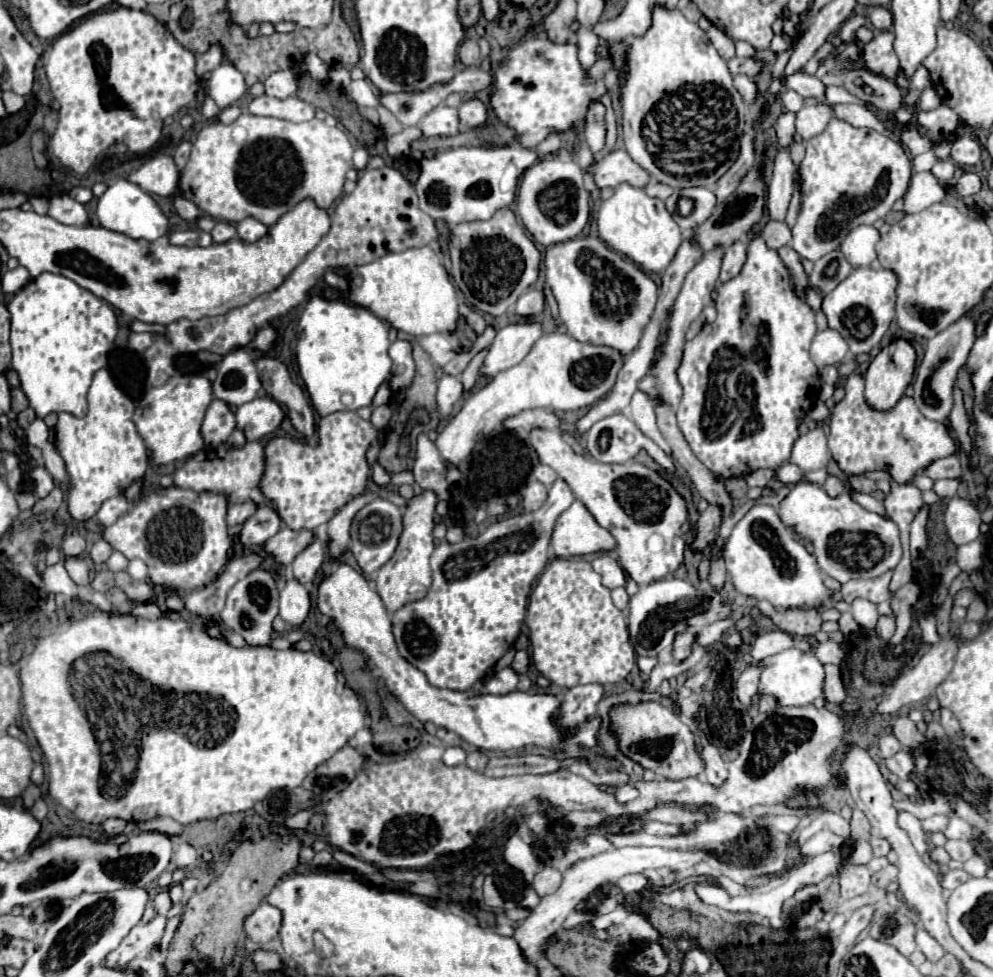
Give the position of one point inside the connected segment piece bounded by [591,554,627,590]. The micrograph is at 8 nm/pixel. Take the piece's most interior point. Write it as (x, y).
(613, 576)

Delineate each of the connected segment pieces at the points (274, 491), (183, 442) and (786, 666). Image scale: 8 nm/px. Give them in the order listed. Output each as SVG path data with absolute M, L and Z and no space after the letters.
M333 412L323 418L323 428L319 426L317 434L319 434L317 446L303 446L303 442L293 442L291 438L271 438L265 440L263 444L265 470L259 482L259 490L271 504L275 504L275 510L279 512L283 524L291 530L303 530L303 528L315 530L321 524L329 522L341 506L345 506L355 496L365 492L371 474L371 466L365 454L377 440L379 432L369 420L359 418L355 412Z
M203 374L173 376L163 386L151 388L145 394L145 398L139 402L135 410L135 424L147 448L151 450L153 454L151 460L155 464L169 464L191 458L205 447L199 428L211 400L213 400L211 382Z
M791 648L765 658L761 664L763 664L763 672L761 672L759 692L775 696L781 706L805 706L805 704L813 704L813 700L821 696L823 664L817 660L813 652L801 652Z

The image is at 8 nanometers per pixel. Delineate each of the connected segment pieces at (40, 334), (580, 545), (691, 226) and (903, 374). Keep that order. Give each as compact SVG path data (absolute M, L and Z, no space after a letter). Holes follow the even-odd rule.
M43 272L29 280L27 286L23 286L9 300L7 310L11 314L11 366L19 374L21 390L25 392L37 418L45 418L53 412L69 412L77 418L83 418L87 414L87 390L91 386L93 374L107 366L107 354L113 348L113 340L117 336L117 318L113 308L85 288L79 288L73 280L67 280L61 274Z
M575 500L559 516L551 538L551 550L557 558L609 552L615 546L617 542L611 532L595 522L595 518L581 500Z
M697 186L697 188L683 188L683 190L675 190L667 200L667 210L671 212L673 220L679 224L681 230L695 230L699 224L703 224L711 212L715 210L715 194L705 188L705 186ZM679 198L689 198L693 200L693 210L689 216L681 216L677 210L677 202Z
M897 338L893 342L889 342L887 346L883 346L881 352L873 358L873 362L869 364L869 368L865 372L865 398L867 398L867 402L875 410L893 408L899 402L899 398L903 396L907 384L911 382L913 370L915 370L915 350L909 340Z

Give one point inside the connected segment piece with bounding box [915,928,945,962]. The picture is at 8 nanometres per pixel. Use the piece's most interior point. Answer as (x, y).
(929, 946)

